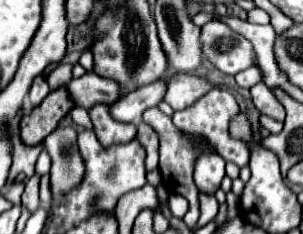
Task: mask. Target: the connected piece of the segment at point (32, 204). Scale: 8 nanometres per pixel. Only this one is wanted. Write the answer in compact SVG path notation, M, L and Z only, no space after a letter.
M38 175L30 177L30 179L26 181L26 189L24 189L24 193L22 193L22 205L24 205L30 213L34 213L34 211L38 209L38 205L40 205L40 201L38 201L38 181L40 181Z

